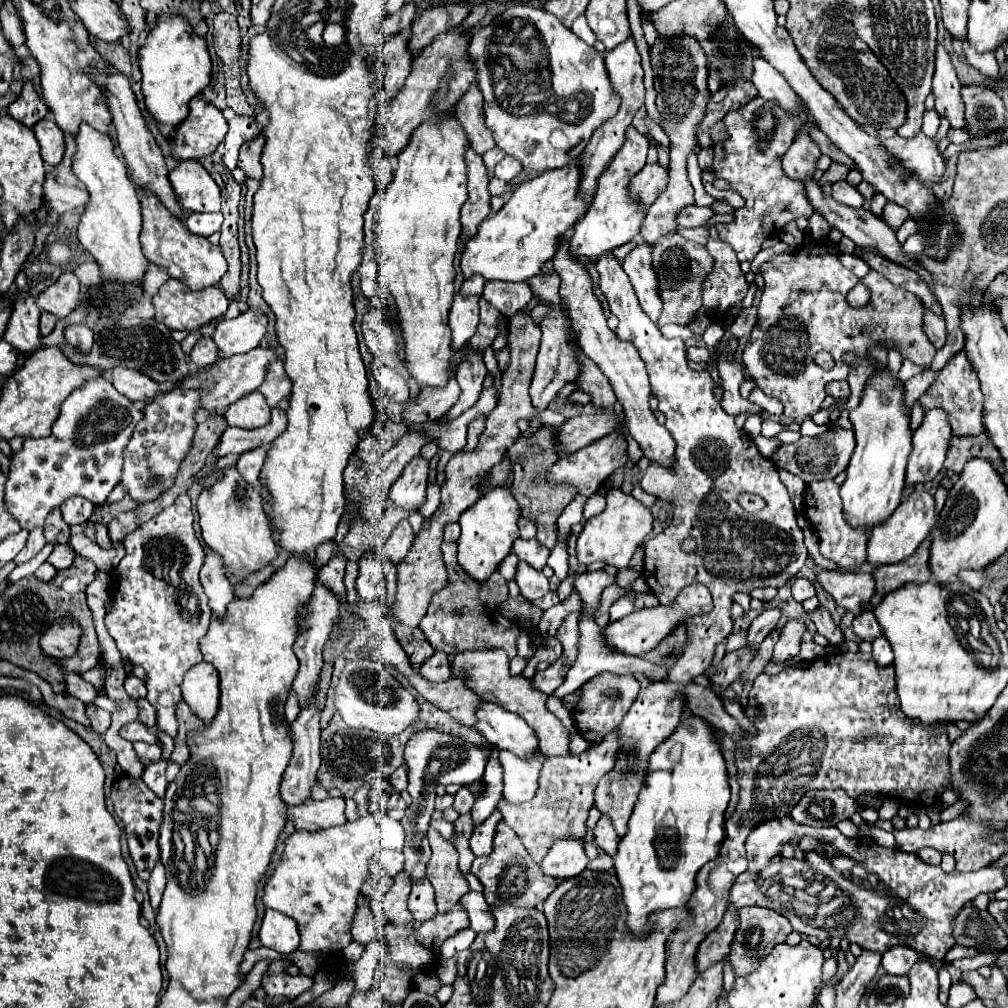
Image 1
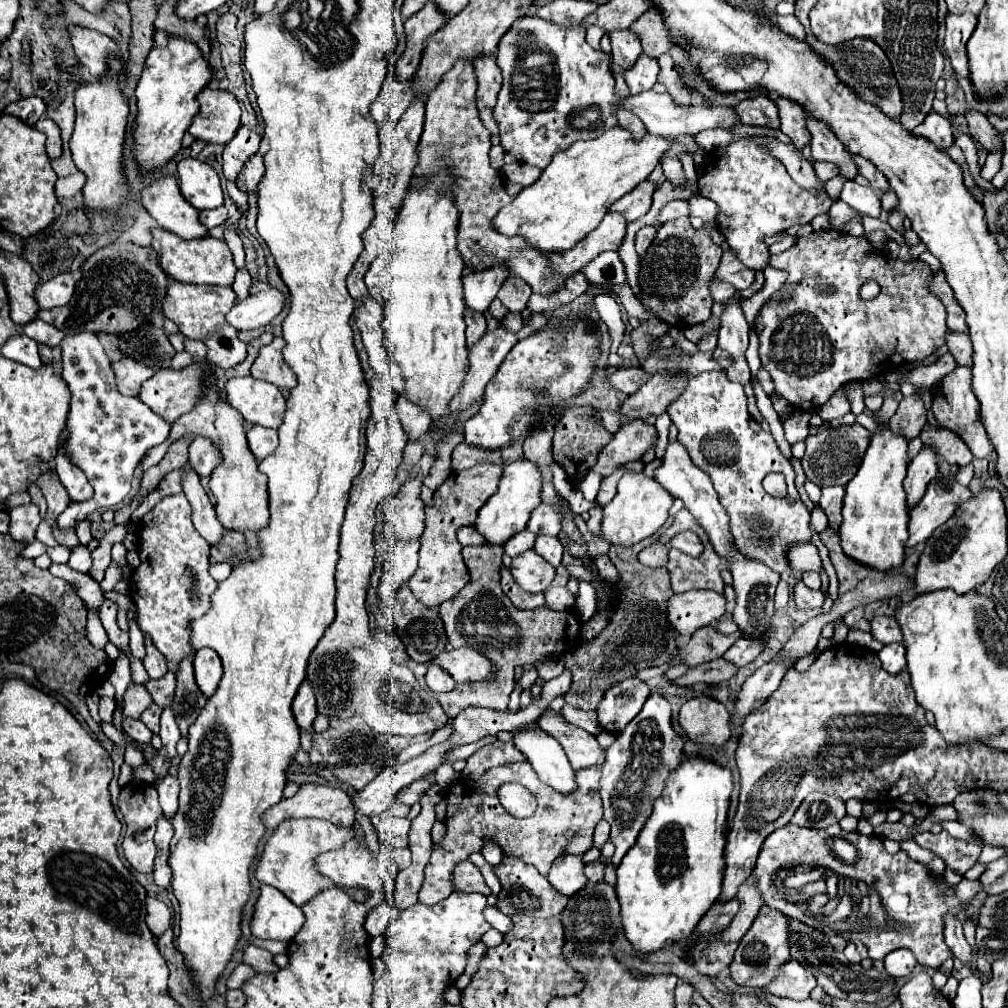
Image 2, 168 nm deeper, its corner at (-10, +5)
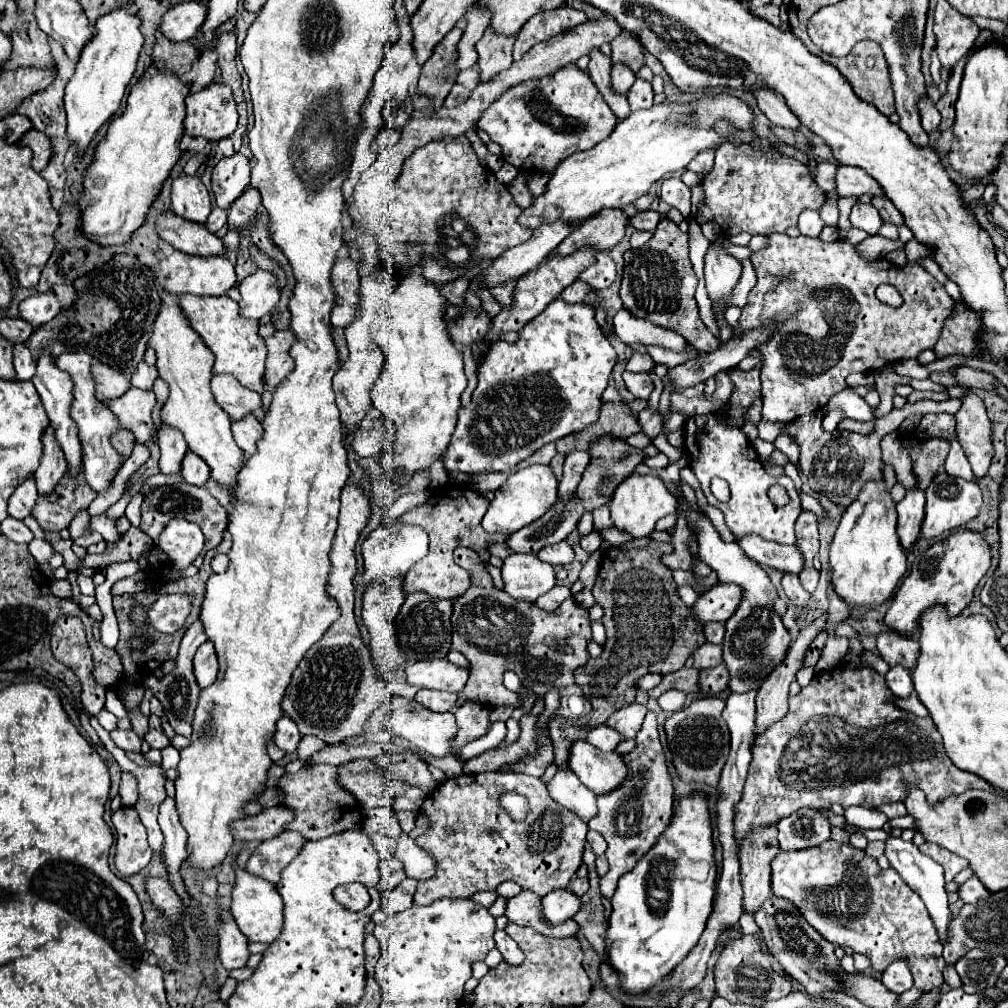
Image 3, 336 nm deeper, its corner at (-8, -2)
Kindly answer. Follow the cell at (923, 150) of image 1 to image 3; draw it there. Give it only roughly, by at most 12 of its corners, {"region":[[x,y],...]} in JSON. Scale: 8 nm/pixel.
{"region":[[924,94],[920,100],[920,118],[926,132],[936,130],[940,112]]}

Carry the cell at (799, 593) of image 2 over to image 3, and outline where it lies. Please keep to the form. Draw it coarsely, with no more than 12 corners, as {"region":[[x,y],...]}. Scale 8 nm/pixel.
{"region":[[796,574],[782,576],[782,588],[794,604],[806,604],[804,592]]}

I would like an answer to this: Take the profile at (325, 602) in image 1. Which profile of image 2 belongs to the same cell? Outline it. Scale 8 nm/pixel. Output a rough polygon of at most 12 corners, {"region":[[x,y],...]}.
{"region":[[304,681],[294,697],[294,717],[300,731],[316,719],[312,681]]}

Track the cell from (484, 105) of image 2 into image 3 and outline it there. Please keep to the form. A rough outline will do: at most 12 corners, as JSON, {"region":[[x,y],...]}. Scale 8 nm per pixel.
{"region":[[486,28],[476,44],[482,78],[512,64],[516,36],[496,36]]}

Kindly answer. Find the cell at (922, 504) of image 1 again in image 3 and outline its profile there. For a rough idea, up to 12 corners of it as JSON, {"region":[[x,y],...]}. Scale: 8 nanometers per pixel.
{"region":[[938,472],[926,488],[922,538],[946,536],[978,516],[974,480]]}

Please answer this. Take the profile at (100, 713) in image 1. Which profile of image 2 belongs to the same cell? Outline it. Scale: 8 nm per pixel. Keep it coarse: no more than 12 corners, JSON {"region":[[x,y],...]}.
{"region":[[100,699],[100,719],[104,723],[112,721],[114,699]]}

